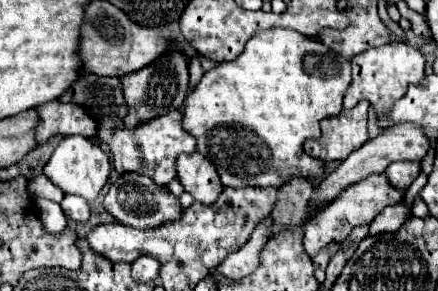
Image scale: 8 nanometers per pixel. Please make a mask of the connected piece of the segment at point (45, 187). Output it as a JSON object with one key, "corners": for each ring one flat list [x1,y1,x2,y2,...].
{"corners":[[38,175,28,183,28,193,34,199,50,199,60,203,64,199,64,193,46,177,46,175]]}

